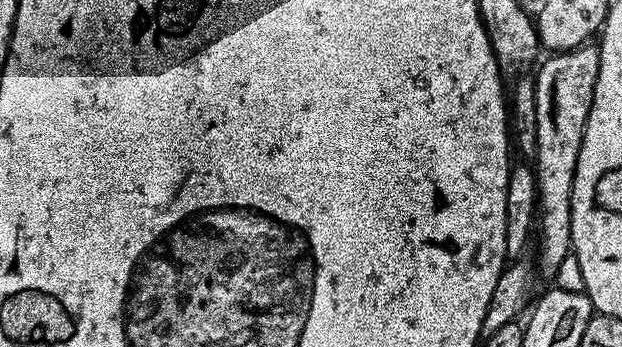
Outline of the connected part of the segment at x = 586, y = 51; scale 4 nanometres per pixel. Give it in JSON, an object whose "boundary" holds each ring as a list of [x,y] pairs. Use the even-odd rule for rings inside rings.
{"boundary":[[[585,44],[573,50],[553,53],[546,58],[539,63],[534,74],[538,116],[534,169],[538,199],[538,238],[540,234],[538,270],[548,280],[552,280],[555,279],[558,264],[562,264],[562,260],[566,260],[572,250],[572,185],[580,145],[584,139],[584,125],[592,107],[594,84],[598,80],[600,47],[596,44]]]}

